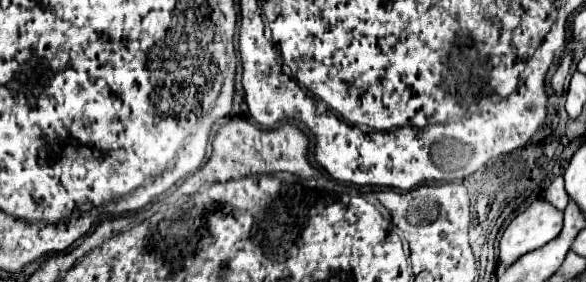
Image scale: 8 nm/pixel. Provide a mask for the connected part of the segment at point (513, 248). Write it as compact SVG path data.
M545 199L533 201L523 213L519 213L505 229L499 249L499 259L505 265L515 263L521 255L549 243L563 227L563 211L555 209Z

